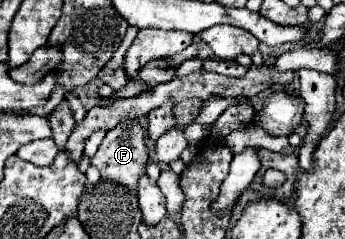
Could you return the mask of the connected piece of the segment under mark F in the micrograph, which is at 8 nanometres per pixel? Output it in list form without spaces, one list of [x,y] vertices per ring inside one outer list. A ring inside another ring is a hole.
[[[137,118],[121,122],[117,128],[109,130],[97,150],[97,154],[91,158],[91,166],[95,166],[101,172],[103,180],[119,182],[131,190],[137,188],[139,178],[145,174],[145,164],[149,158],[149,148],[147,148],[147,136]]]

